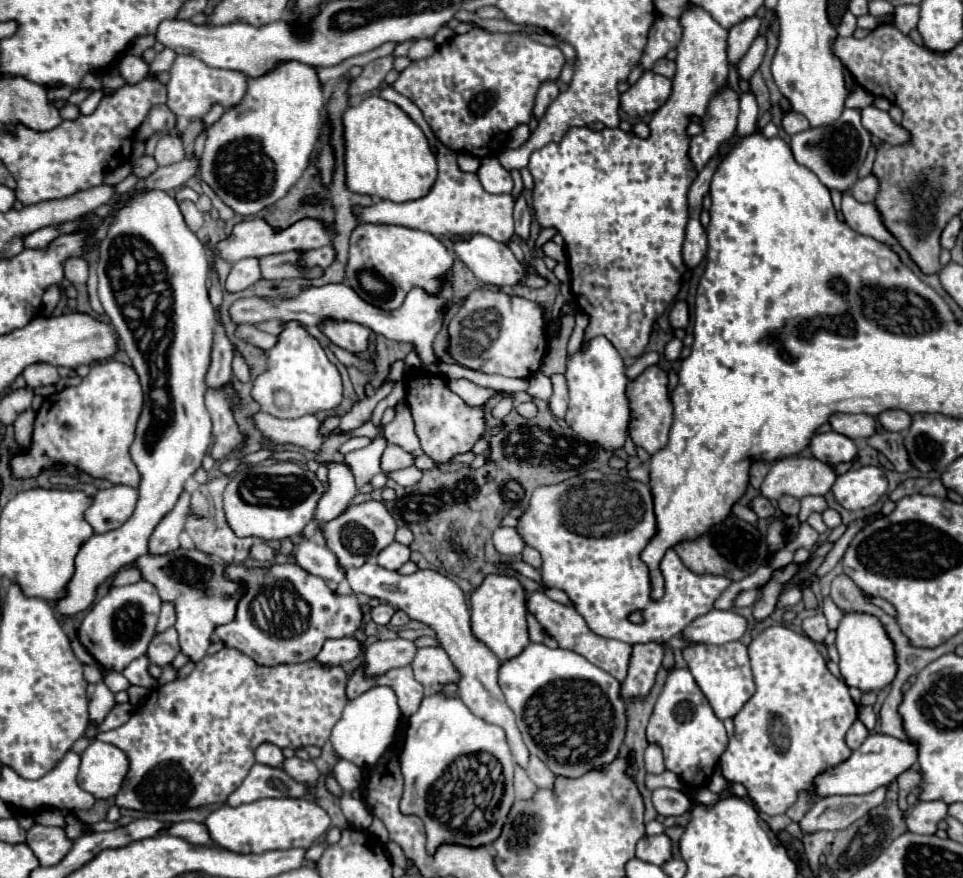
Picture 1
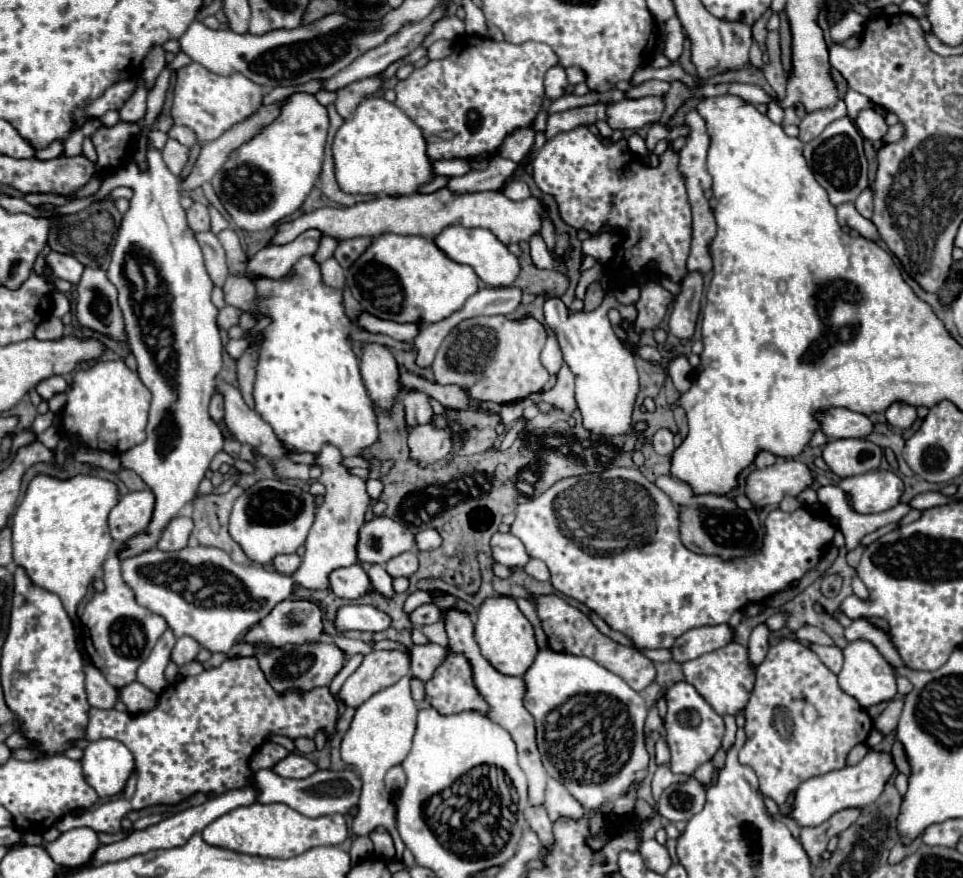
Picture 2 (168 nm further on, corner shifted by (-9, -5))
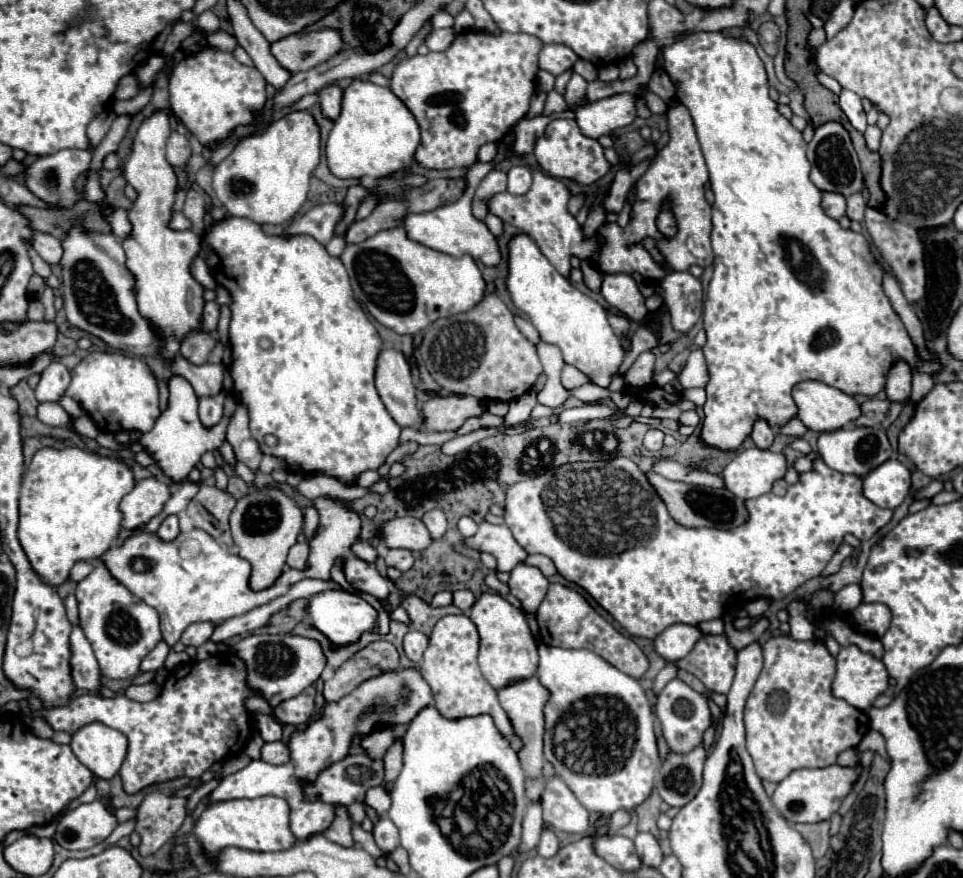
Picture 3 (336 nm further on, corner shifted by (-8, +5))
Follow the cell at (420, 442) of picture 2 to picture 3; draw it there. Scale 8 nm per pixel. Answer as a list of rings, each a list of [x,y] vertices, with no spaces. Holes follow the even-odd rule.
[[[449,396],[449,398],[431,398],[421,406],[421,430],[447,432],[457,430],[469,416],[483,414],[485,408],[477,398]]]

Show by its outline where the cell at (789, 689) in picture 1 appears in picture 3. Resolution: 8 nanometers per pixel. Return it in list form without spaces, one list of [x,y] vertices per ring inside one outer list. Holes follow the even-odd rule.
[[[775,636],[765,642],[763,658],[763,670],[745,706],[747,750],[755,762],[755,770],[761,780],[781,782],[785,776],[789,776],[789,772],[799,768],[831,766],[837,762],[837,756],[843,750],[855,748],[861,738],[869,732],[869,716],[863,710],[833,696],[831,684],[835,678],[835,658],[829,654],[823,642],[799,642],[791,636]]]

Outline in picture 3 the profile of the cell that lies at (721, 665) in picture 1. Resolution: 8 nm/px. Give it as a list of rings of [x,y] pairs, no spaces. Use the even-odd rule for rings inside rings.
[[[725,634],[703,636],[687,658],[675,662],[677,668],[685,668],[695,674],[715,694],[729,692],[735,676],[735,664],[737,650],[729,644]]]

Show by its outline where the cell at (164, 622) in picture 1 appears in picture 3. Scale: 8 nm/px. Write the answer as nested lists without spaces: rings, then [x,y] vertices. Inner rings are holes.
[[[161,640],[161,642],[143,658],[143,662],[141,662],[141,672],[149,672],[149,670],[155,672],[155,670],[163,668],[167,654],[169,654],[169,646],[167,646],[165,640]]]

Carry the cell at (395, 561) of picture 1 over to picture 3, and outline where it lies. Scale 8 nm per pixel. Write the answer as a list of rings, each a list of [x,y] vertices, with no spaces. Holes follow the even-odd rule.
[[[389,550],[385,556],[385,564],[401,572],[407,572],[413,566],[413,554],[409,550]]]

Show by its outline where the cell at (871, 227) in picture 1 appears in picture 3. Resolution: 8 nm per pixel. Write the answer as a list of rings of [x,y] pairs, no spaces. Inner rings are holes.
[[[823,192],[823,208],[827,212],[827,216],[839,220],[847,214],[847,200],[841,194],[833,194],[833,192]]]

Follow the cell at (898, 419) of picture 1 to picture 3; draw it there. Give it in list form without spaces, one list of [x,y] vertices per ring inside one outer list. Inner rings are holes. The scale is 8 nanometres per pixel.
[[[905,362],[893,364],[893,368],[887,374],[885,384],[887,400],[891,402],[907,402],[911,396],[911,368]]]

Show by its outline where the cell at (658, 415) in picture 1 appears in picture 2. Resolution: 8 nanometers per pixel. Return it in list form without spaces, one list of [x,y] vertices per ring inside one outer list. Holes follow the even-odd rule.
[[[658,430],[652,438],[652,444],[658,454],[668,456],[674,452],[674,434],[670,430]]]

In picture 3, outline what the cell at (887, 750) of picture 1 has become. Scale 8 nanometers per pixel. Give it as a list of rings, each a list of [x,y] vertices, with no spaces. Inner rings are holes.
[[[831,764],[827,768],[795,770],[785,780],[781,780],[781,784],[777,784],[777,790],[773,794],[773,804],[781,812],[781,816],[785,816],[785,820],[791,824],[827,820],[827,818],[831,818],[831,814],[835,814],[839,810],[841,798],[845,798],[853,790],[861,772],[863,772],[861,764],[851,766],[851,768]]]

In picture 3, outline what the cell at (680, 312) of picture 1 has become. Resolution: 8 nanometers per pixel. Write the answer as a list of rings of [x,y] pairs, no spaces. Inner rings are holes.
[[[669,272],[655,284],[655,292],[665,300],[671,324],[677,332],[689,332],[703,310],[703,286],[691,272]]]

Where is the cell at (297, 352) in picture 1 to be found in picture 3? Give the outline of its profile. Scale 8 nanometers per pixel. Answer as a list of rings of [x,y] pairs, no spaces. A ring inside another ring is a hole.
[[[227,216],[221,222],[215,222],[215,226],[211,226],[205,232],[205,242],[211,246],[211,254],[207,258],[207,264],[215,276],[215,280],[229,290],[233,304],[231,304],[231,328],[229,328],[229,340],[233,346],[233,364],[231,364],[231,376],[235,380],[235,392],[239,394],[239,400],[249,408],[249,428],[253,438],[259,442],[263,454],[271,454],[271,456],[281,456],[287,460],[289,470],[301,470],[301,472],[325,472],[327,476],[333,476],[345,484],[351,484],[353,478],[363,472],[363,470],[377,470],[385,456],[397,446],[399,442],[399,432],[401,426],[395,424],[395,420],[389,416],[389,412],[385,410],[375,384],[373,384],[373,374],[375,374],[375,362],[377,362],[377,354],[381,350],[381,338],[375,330],[375,326],[369,322],[369,318],[365,316],[365,312],[361,310],[359,302],[353,296],[351,284],[349,284],[349,276],[345,274],[345,268],[341,264],[339,258],[333,258],[327,254],[325,246],[317,244],[317,240],[313,240],[311,236],[293,236],[293,238],[281,238],[281,236],[267,236],[259,224],[245,220],[245,218],[233,218]],[[267,338],[271,340],[271,348],[263,350],[259,346],[259,340]],[[273,434],[277,438],[275,446],[267,446],[265,444],[265,436]]]

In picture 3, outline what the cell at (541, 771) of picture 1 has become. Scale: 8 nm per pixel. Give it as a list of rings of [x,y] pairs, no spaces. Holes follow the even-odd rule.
[[[553,776],[545,782],[541,804],[543,804],[543,820],[555,830],[577,834],[589,832],[587,808],[573,796],[573,792],[559,776]]]

